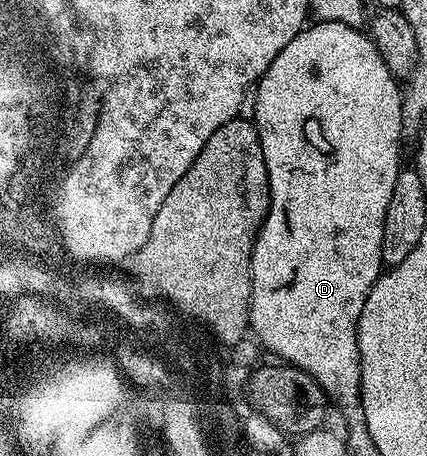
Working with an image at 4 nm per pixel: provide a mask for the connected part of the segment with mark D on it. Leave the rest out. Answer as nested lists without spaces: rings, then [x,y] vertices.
[[[321,22],[305,25],[278,56],[266,68],[254,87],[256,103],[252,106],[251,117],[258,136],[262,156],[268,169],[268,214],[260,225],[256,243],[252,249],[252,301],[248,316],[256,323],[258,336],[264,338],[268,346],[278,351],[281,363],[296,366],[302,372],[309,374],[323,388],[329,403],[340,406],[361,405],[360,349],[358,348],[358,320],[362,316],[362,304],[366,304],[366,296],[370,296],[370,288],[379,280],[384,261],[382,260],[382,232],[386,224],[386,208],[390,208],[390,196],[394,196],[394,180],[398,180],[402,163],[400,163],[400,138],[404,134],[402,120],[401,83],[386,68],[380,49],[373,44],[371,37],[363,29],[348,27],[338,22]]]

